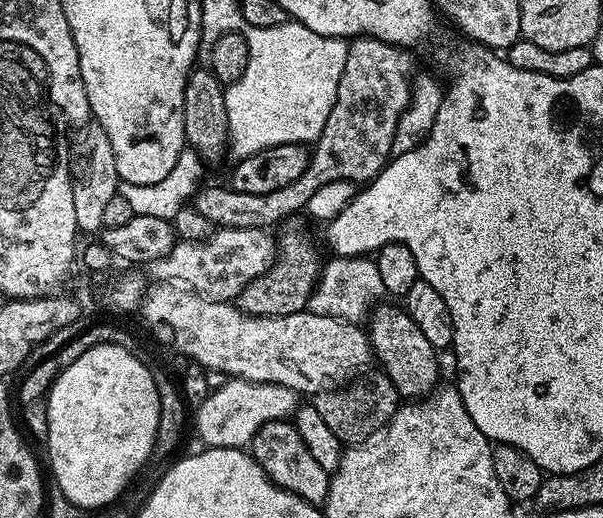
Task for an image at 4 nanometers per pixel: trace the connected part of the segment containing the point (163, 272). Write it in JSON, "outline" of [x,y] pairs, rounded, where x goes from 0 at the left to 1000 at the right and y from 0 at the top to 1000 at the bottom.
{"outline":[[[360,440],[340,465],[290,467],[279,494],[252,502],[242,527],[262,546],[300,546],[350,581],[383,583],[411,550],[449,517],[459,496],[456,459],[425,440]]]}

